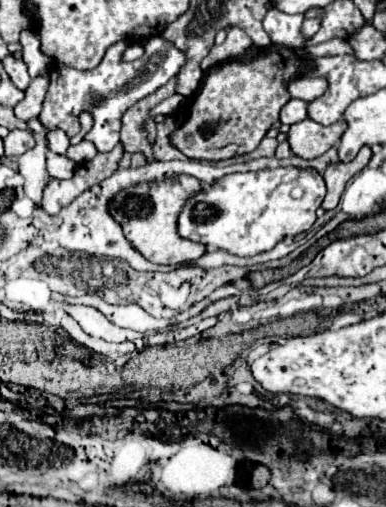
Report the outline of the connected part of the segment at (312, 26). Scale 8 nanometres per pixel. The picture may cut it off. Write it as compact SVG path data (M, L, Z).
M305 19L305 21L303 21L303 25L301 25L303 39L305 39L305 41L307 41L307 39L311 39L311 37L319 31L319 27L321 27L321 21L319 21L319 19Z

